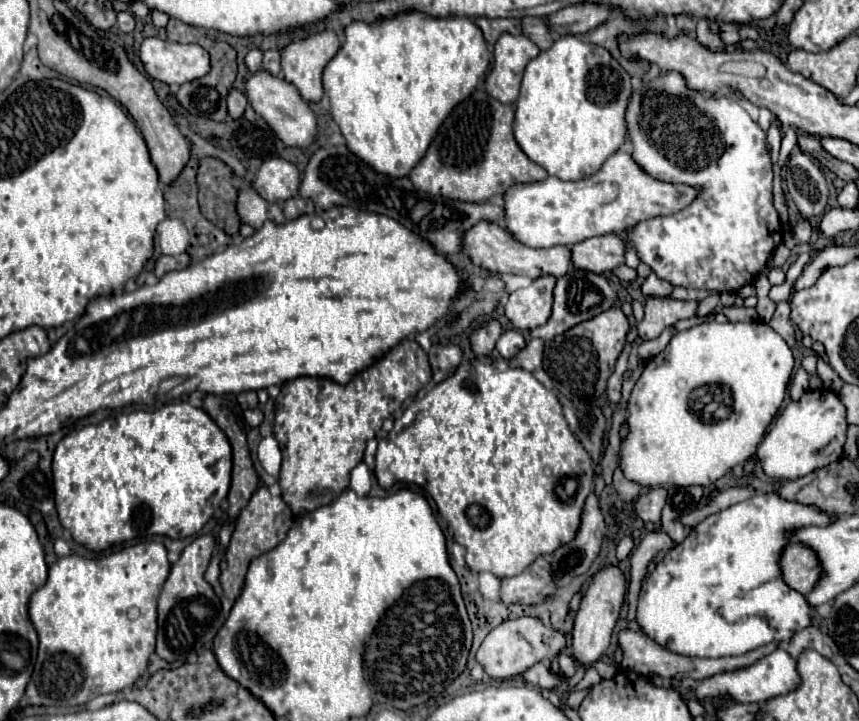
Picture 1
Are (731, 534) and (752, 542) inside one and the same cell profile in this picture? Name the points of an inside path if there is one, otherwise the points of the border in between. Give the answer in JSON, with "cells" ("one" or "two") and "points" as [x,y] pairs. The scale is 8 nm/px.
{"cells":"one","points":[[740,545]]}

